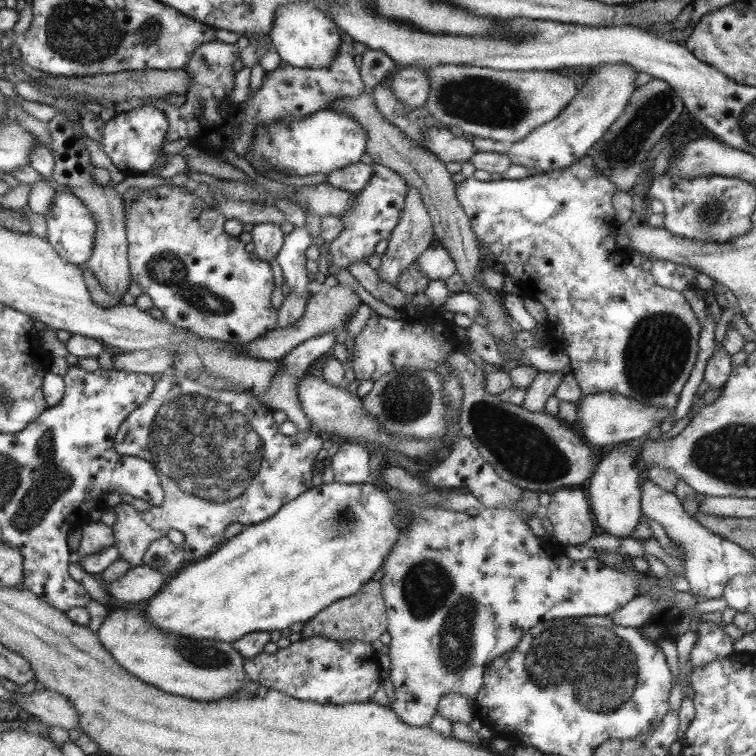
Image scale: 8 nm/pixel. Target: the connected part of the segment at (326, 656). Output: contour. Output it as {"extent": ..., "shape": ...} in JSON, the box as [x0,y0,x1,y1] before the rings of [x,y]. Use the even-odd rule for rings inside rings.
{"extent":[245,636,383,706],"shape":[[[325,636],[293,642],[287,648],[277,648],[275,654],[261,652],[253,658],[245,658],[249,682],[301,702],[315,702],[317,706],[347,706],[369,700],[379,688],[379,682],[383,682],[379,668],[371,644],[359,640],[331,640]]]}

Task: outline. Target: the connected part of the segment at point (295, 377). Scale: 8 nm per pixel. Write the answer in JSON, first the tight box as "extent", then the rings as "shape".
{"extent":[257,332,335,434],"shape":[[[331,332],[331,334],[319,334],[319,336],[313,336],[313,338],[309,338],[309,340],[305,340],[305,342],[301,342],[299,346],[295,346],[283,360],[279,360],[281,362],[281,368],[279,368],[279,380],[275,378],[273,382],[271,382],[271,386],[269,386],[269,390],[265,390],[261,396],[257,396],[257,400],[261,402],[261,404],[265,404],[269,410],[281,410],[281,412],[285,412],[285,416],[287,416],[287,420],[291,420],[295,426],[297,426],[297,430],[299,432],[309,432],[309,434],[315,434],[317,430],[315,430],[315,424],[313,424],[313,420],[309,420],[305,414],[303,414],[303,410],[301,410],[301,406],[299,406],[299,398],[297,398],[297,382],[303,378],[303,374],[307,374],[307,368],[315,362],[315,360],[319,360],[321,356],[327,356],[329,354],[329,350],[333,350],[335,346],[335,332]]]}

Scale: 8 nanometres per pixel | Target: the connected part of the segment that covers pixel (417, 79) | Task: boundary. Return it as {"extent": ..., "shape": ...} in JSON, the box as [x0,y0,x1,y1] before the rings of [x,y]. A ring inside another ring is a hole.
{"extent":[389,68,429,110],"shape":[[[401,68],[393,74],[393,82],[389,88],[401,104],[415,110],[427,102],[429,78],[421,68]]]}

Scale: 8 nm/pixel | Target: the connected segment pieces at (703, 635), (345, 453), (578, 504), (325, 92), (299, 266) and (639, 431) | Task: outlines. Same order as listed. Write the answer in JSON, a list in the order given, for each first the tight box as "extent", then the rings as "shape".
[{"extent":[689,622,733,668],"shape":[[[703,622],[697,628],[699,628],[699,640],[695,642],[689,654],[689,660],[695,668],[701,668],[707,662],[715,662],[719,658],[727,658],[729,654],[733,654],[731,638],[723,634],[723,630],[717,624]]]},{"extent":[331,442,371,484],"shape":[[[339,442],[339,452],[331,458],[331,470],[335,474],[335,482],[341,484],[365,484],[369,482],[369,456],[371,450],[359,442],[345,444]]]},{"extent":[543,488,595,546],"shape":[[[579,488],[559,490],[551,496],[549,506],[543,510],[543,516],[553,526],[553,538],[563,546],[585,544],[595,536],[591,506],[587,504]]]},{"extent":[151,42,365,176],"shape":[[[205,42],[199,46],[187,66],[183,68],[189,78],[191,86],[185,94],[183,106],[173,106],[163,100],[151,100],[151,106],[161,110],[169,120],[169,130],[165,134],[165,140],[191,140],[191,146],[197,146],[205,152],[219,152],[219,150],[233,150],[233,154],[247,164],[253,166],[253,170],[261,176],[265,174],[283,174],[277,168],[273,168],[263,158],[251,154],[253,140],[257,136],[257,130],[261,126],[269,126],[273,122],[283,120],[283,116],[291,118],[303,118],[309,114],[317,114],[319,110],[329,110],[337,98],[343,96],[359,96],[365,92],[365,82],[359,76],[361,70],[361,54],[353,50],[351,44],[341,42],[337,48],[337,54],[329,66],[323,68],[295,68],[289,64],[279,64],[275,70],[265,72],[263,84],[259,90],[255,90],[243,104],[235,106],[229,104],[229,96],[235,88],[235,76],[233,62],[239,58],[241,48],[237,44],[223,44],[223,42]]]},{"extent":[275,228,313,296],"shape":[[[293,228],[283,238],[281,250],[275,256],[275,260],[277,260],[277,264],[279,264],[281,272],[283,272],[283,280],[289,286],[289,292],[309,296],[307,294],[307,284],[313,278],[307,274],[307,268],[305,268],[305,260],[307,260],[305,258],[305,250],[311,244],[313,242],[309,238],[307,228]]]},{"extent":[575,392,673,450],"shape":[[[597,392],[597,394],[581,394],[581,406],[577,408],[575,428],[581,428],[581,438],[595,450],[605,450],[609,446],[617,446],[623,442],[641,442],[649,434],[651,428],[661,426],[661,422],[673,414],[671,410],[659,410],[655,406],[643,406],[633,398],[625,398],[621,394]]]}]

